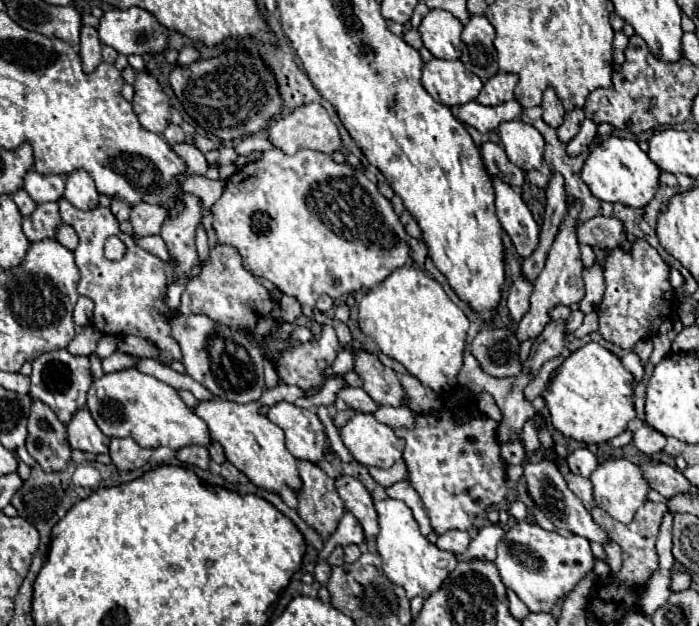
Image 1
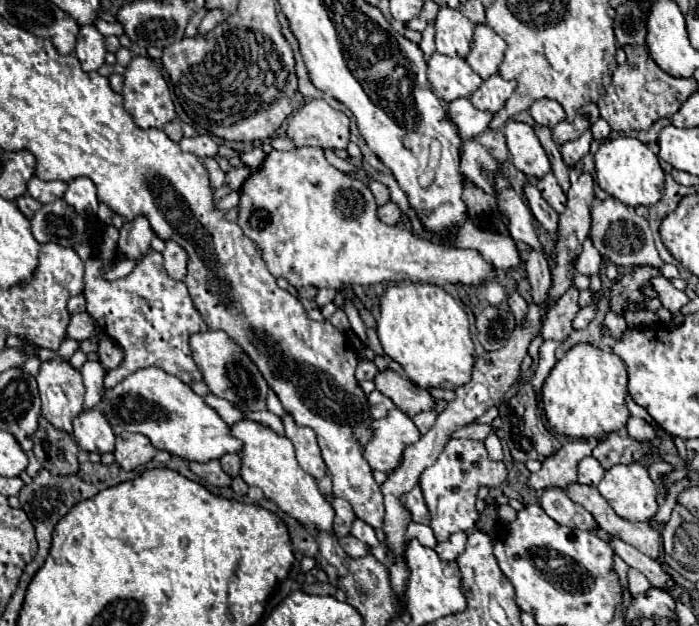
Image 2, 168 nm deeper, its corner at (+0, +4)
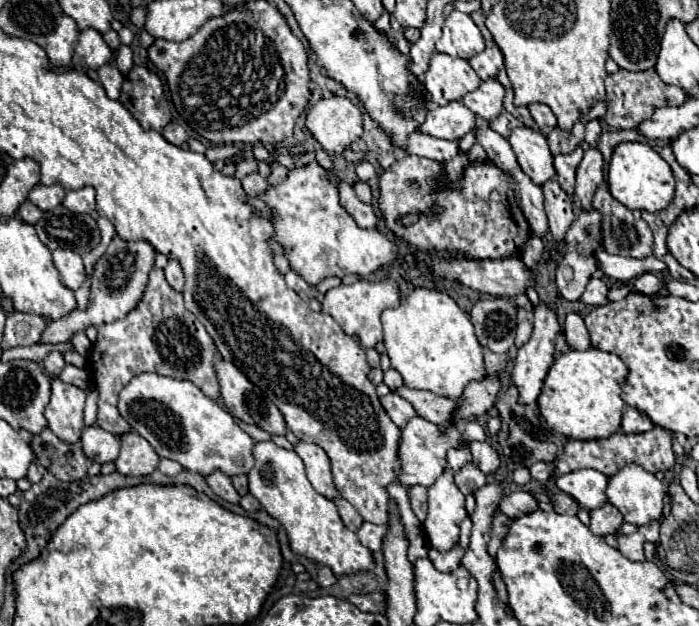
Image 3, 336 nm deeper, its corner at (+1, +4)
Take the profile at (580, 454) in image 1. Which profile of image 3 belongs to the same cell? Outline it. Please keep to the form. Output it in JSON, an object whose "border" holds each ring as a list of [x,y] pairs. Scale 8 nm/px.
{"border":[[[590,468],[574,470],[556,480],[556,484],[562,492],[576,498],[578,504],[588,510],[594,510],[606,502],[606,494],[604,494],[606,482],[608,482],[608,478],[602,472],[590,470]]]}

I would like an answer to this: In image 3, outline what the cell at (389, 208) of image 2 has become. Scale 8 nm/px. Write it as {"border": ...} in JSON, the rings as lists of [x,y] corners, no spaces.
{"border":[[[340,182],[340,200],[342,200],[342,206],[346,208],[346,212],[352,214],[352,218],[358,222],[358,226],[362,226],[362,228],[376,228],[378,216],[376,216],[372,204],[360,202],[356,198],[352,186],[348,186],[346,182]]]}

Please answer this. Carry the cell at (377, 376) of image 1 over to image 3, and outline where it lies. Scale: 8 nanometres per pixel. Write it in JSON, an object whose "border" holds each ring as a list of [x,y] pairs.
{"border":[[[400,386],[394,392],[404,400],[408,400],[420,418],[438,426],[446,426],[446,422],[450,422],[450,410],[454,410],[456,406],[454,400],[426,390],[412,390],[412,388]]]}

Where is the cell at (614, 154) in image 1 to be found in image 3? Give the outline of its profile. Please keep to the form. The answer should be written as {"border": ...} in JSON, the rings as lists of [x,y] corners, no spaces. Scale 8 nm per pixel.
{"border":[[[622,142],[614,148],[608,166],[608,188],[610,194],[630,210],[664,210],[674,194],[674,176],[670,166],[660,154],[644,142]]]}

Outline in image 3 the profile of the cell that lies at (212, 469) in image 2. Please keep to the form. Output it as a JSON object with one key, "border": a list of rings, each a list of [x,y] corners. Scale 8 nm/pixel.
{"border":[[[214,470],[212,474],[208,474],[208,476],[206,476],[206,482],[208,482],[208,486],[210,486],[220,498],[224,498],[224,500],[228,500],[228,502],[232,502],[232,504],[240,500],[240,494],[236,492],[236,488],[234,488],[232,482],[230,482],[230,476],[222,474],[220,470]]]}

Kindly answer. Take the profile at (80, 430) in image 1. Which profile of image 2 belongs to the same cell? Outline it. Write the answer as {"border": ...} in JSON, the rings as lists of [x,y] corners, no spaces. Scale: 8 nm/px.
{"border":[[[93,408],[93,410],[83,410],[75,420],[73,420],[73,436],[79,444],[81,450],[85,452],[113,452],[113,442],[115,434],[105,420],[105,416]]]}

